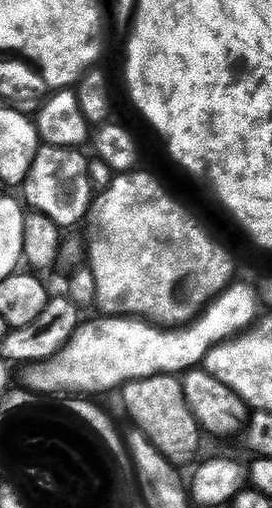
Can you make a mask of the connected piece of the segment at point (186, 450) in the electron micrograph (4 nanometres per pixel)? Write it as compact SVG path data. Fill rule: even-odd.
M164 373L138 381L128 381L119 396L125 404L125 413L134 421L136 432L142 433L152 445L178 467L185 464L201 449L203 430L197 424L191 407L187 407L187 395L183 395L181 377Z

